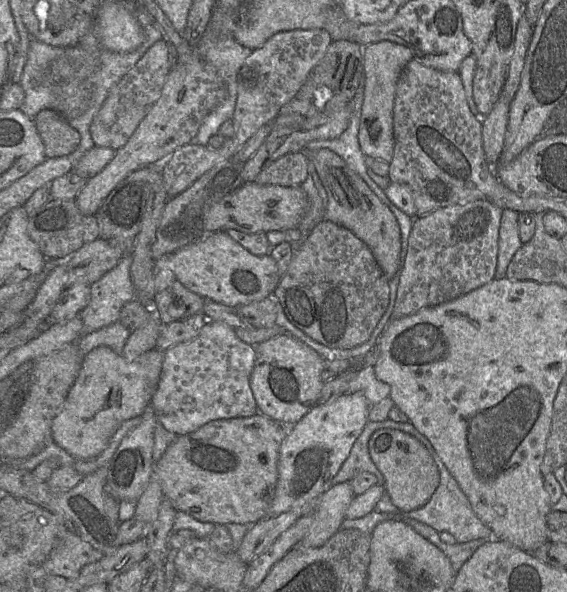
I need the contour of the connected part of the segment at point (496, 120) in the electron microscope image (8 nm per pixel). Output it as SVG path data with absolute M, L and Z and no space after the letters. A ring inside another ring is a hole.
M501 90L497 102L483 120L483 150L487 162L493 168L498 164L498 160L503 149L511 102L511 99L502 95Z

